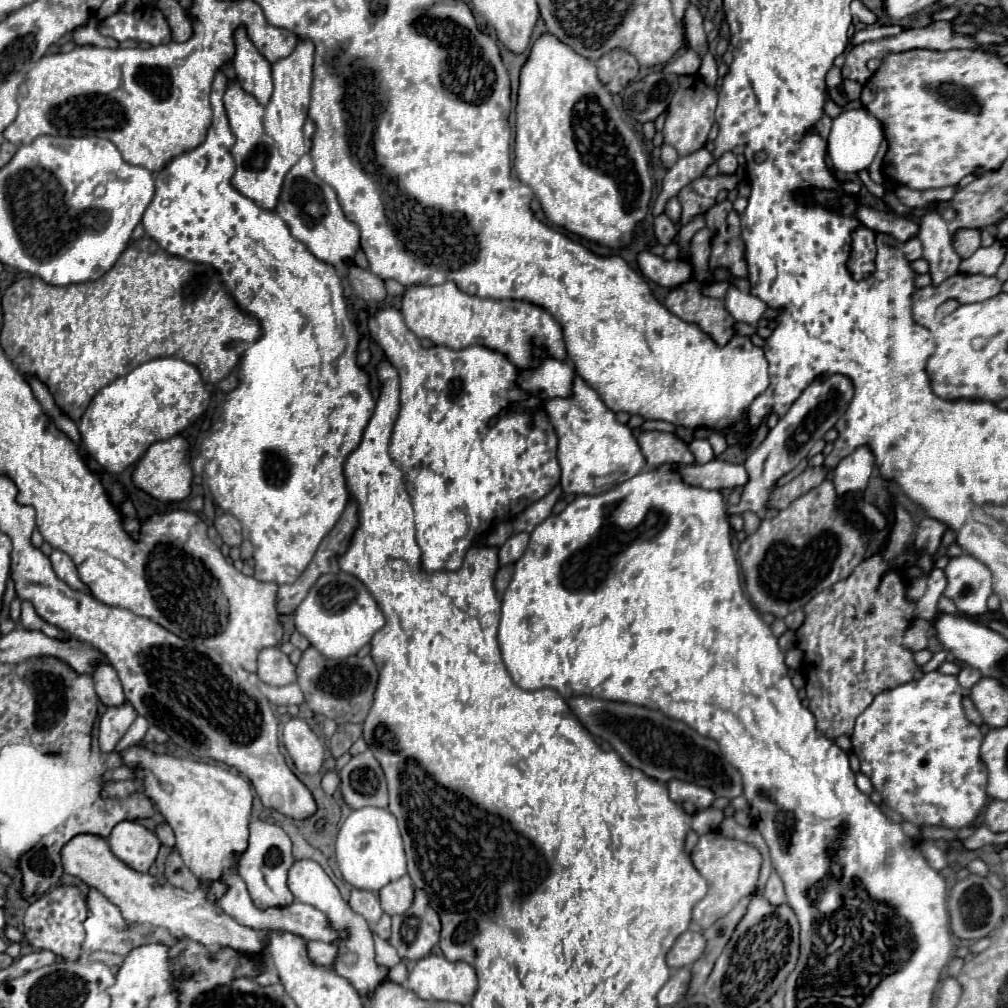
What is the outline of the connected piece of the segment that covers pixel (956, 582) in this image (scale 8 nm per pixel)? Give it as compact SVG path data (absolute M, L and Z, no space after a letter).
M969 554L951 558L945 568L945 576L947 588L943 594L955 602L961 614L979 616L987 612L987 598L993 592L993 578L983 562Z

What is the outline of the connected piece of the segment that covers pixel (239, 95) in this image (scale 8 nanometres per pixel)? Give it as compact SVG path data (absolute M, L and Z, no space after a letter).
M237 82L229 84L229 88L225 90L225 96L223 96L223 102L225 102L229 126L235 134L235 146L231 148L231 156L237 164L237 170L233 174L231 184L243 196L253 200L257 206L261 206L265 210L275 210L277 196L281 194L281 184L283 184L289 168L295 164L295 158L283 158L279 154L273 138L263 130L263 124L261 124L263 106L251 94L247 94Z

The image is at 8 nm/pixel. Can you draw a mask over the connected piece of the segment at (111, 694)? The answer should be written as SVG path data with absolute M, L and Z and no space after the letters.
M107 664L99 666L93 674L93 682L95 682L95 692L99 694L99 698L105 706L119 706L125 702L119 676L111 666L107 666Z

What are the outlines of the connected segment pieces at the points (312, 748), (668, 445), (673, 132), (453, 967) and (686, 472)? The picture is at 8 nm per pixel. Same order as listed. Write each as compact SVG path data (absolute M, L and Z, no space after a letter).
M301 718L287 720L287 724L283 726L283 744L299 772L305 774L319 772L325 748L305 720Z
M643 432L643 438L637 440L649 468L655 468L665 462L677 462L677 464L695 462L687 444L669 432Z
M697 74L695 76L681 76L681 86L673 96L667 108L667 120L663 126L665 144L671 144L679 156L687 156L705 146L711 126L715 122L715 106L717 106L717 90L709 88Z
M429 954L421 958L411 970L407 978L407 988L413 990L421 1000L429 1000L429 1002L449 1000L449 1002L469 1004L469 1000L473 998L473 992L477 992L477 974L475 974L475 968L465 962L449 962L445 960L445 956Z
M711 460L707 464L679 466L679 472L687 484L695 484L709 490L725 490L737 488L747 482L747 472L739 464L731 464L725 460Z

